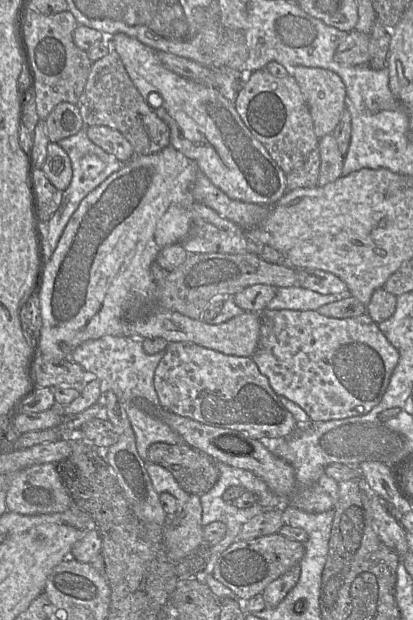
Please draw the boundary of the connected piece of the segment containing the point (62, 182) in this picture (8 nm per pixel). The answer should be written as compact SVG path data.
M49 142L47 157L41 169L49 181L61 191L66 190L71 183L73 177L71 160L58 143Z

